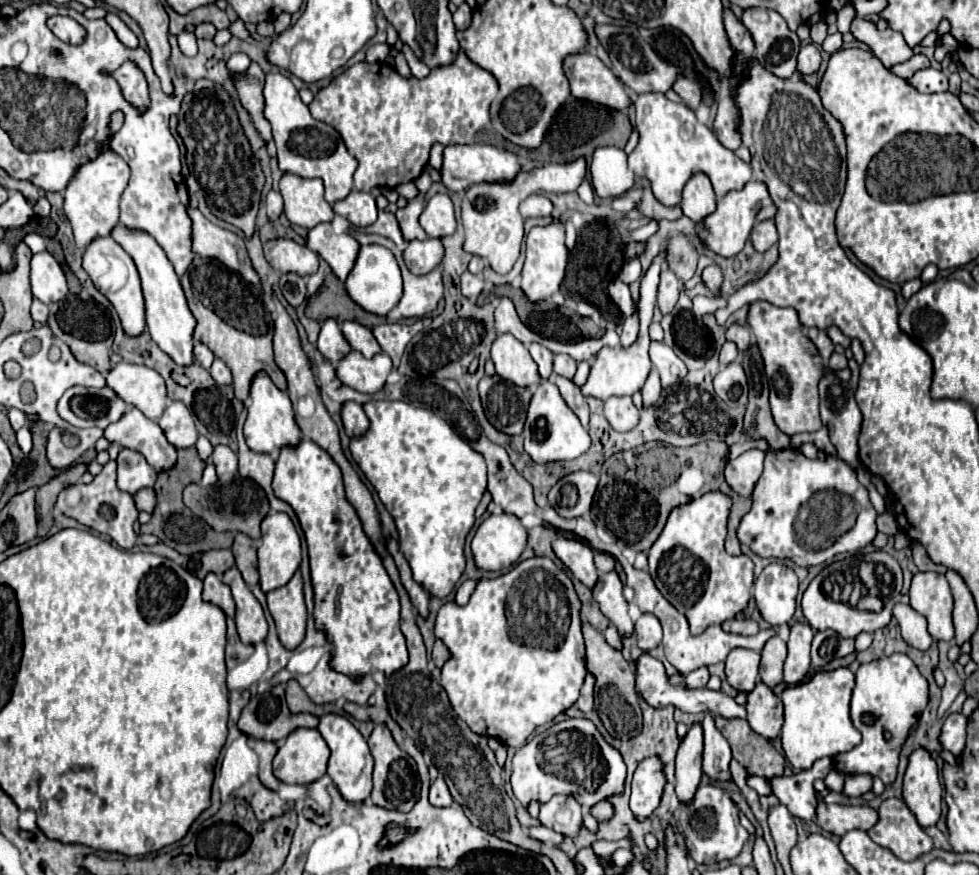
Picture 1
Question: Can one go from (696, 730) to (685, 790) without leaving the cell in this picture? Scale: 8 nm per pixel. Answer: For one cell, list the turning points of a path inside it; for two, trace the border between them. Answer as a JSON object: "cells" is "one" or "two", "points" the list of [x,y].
{"cells":"one","points":[[687,760]]}

